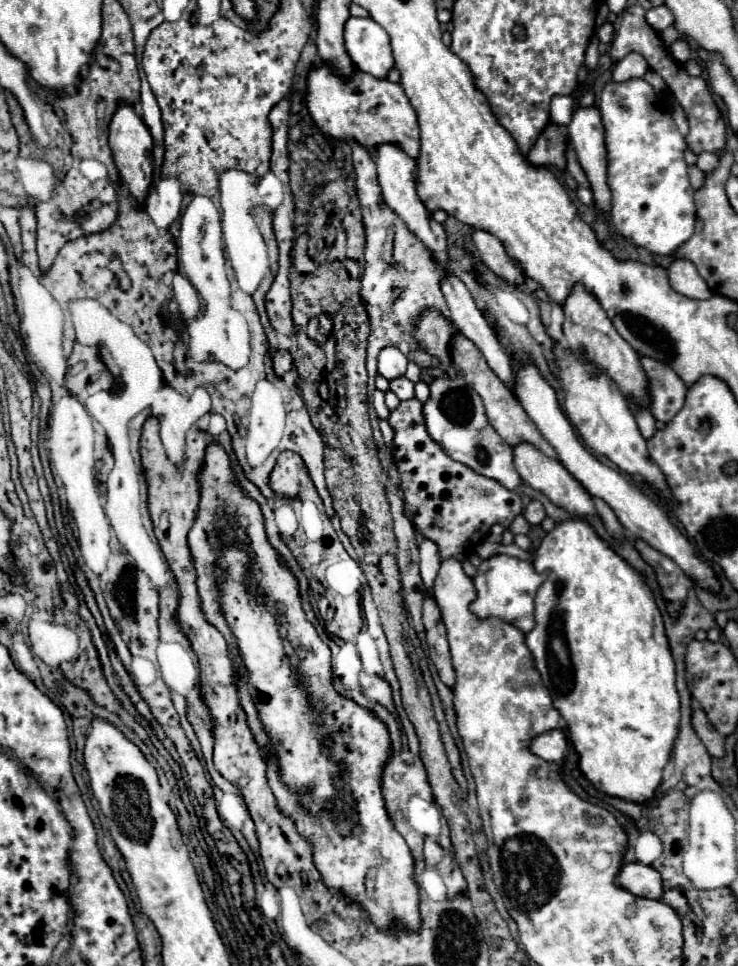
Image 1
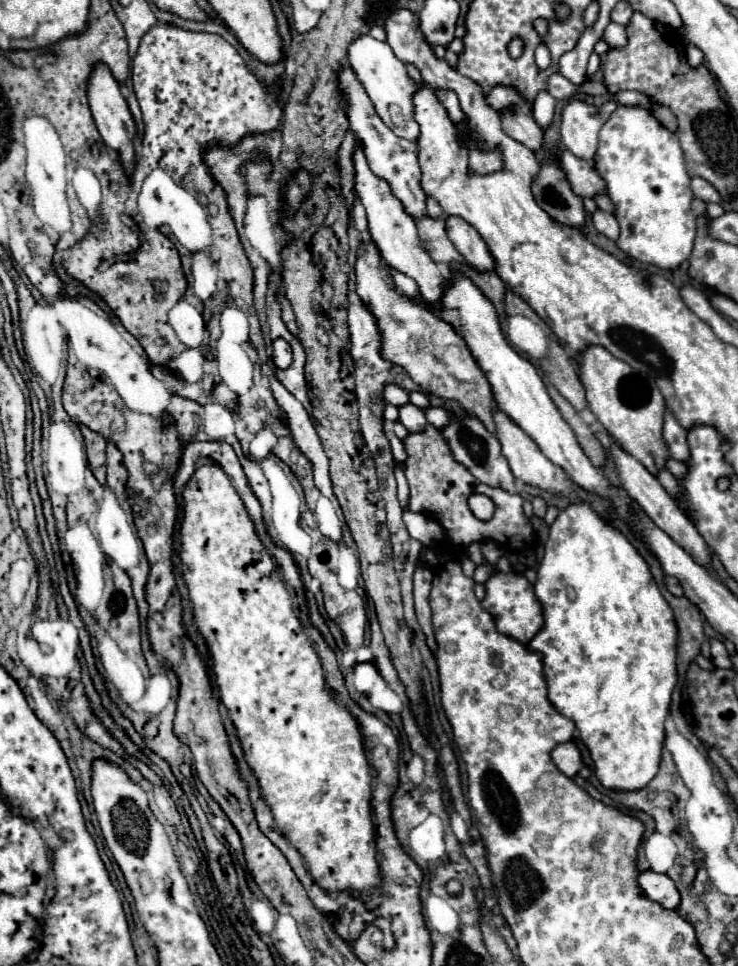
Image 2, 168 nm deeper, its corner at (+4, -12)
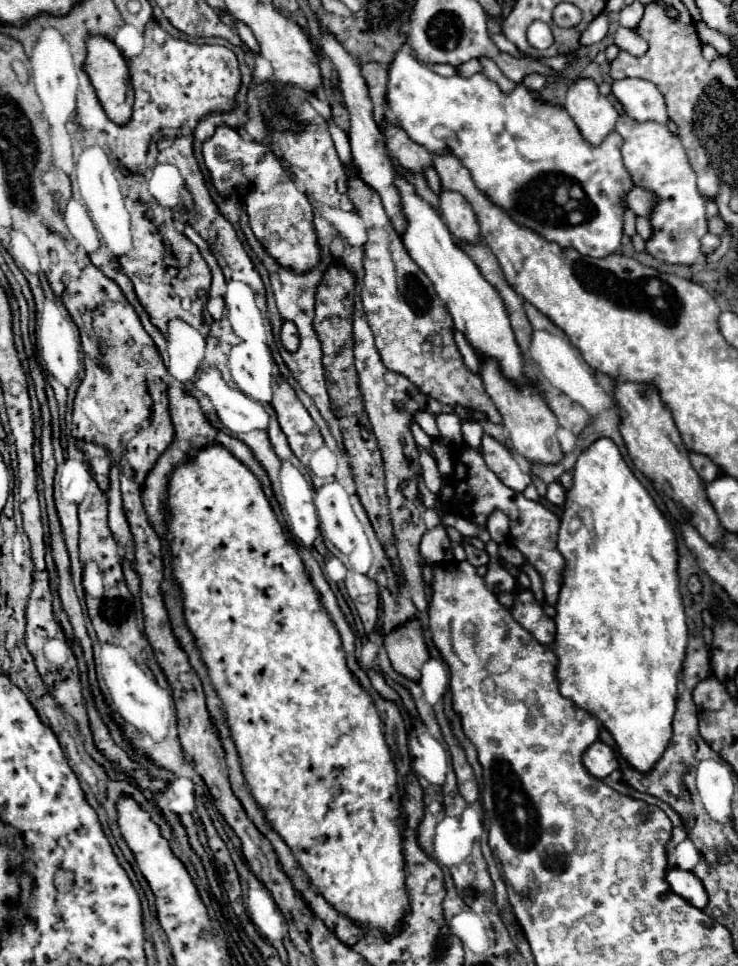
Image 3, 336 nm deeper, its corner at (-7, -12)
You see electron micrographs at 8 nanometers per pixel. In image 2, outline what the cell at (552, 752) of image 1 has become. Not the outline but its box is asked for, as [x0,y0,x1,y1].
[551,741,583,777]

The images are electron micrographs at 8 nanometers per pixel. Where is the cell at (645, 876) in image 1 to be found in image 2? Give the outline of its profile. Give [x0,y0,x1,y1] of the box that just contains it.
[639,871,681,909]

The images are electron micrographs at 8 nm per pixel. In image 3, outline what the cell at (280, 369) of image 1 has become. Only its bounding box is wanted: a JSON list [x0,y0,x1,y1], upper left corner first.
[280,321,300,353]

